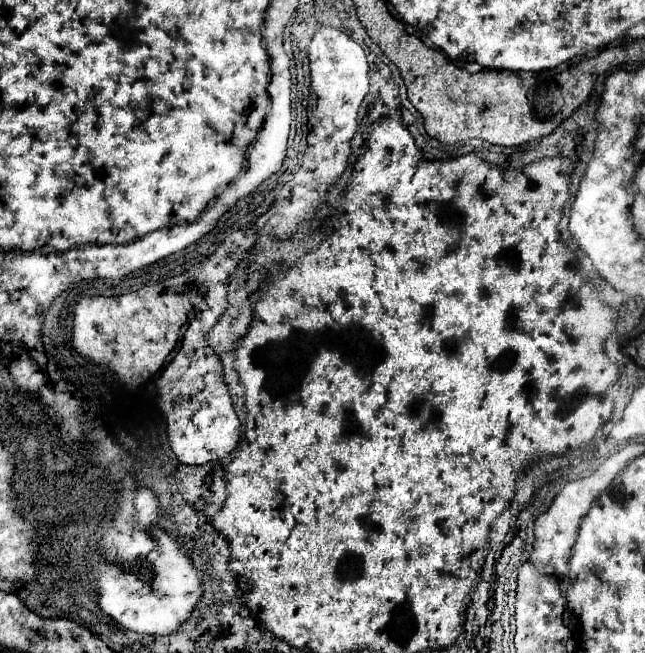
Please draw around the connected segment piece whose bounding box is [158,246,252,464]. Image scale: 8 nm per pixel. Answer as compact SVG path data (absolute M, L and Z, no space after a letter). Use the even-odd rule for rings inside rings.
M218 246L218 250L214 254L224 258L223 263L226 264L212 262L214 256L210 256L206 262L202 262L202 268L196 274L196 278L192 278L192 274L184 274L174 280L174 284L182 284L182 286L190 284L190 282L198 284L206 292L204 296L206 296L206 304L208 304L208 310L200 312L200 320L190 320L188 330L182 337L179 352L164 368L164 372L158 380L160 408L162 408L168 424L169 444L172 444L172 450L182 464L206 464L212 460L220 460L220 458L228 456L240 440L240 420L230 402L230 394L228 394L224 374L222 374L222 362L217 355L206 357L210 356L210 352L214 352L206 344L206 334L218 322L218 318L226 312L226 286L228 286L229 275L236 270L238 262L250 250L252 248L220 248ZM180 364L190 366L190 380L180 382L182 368L178 368L178 370L172 368L172 366L180 366ZM204 368L206 368L206 374L204 374ZM186 382L190 382L190 384L186 384Z

